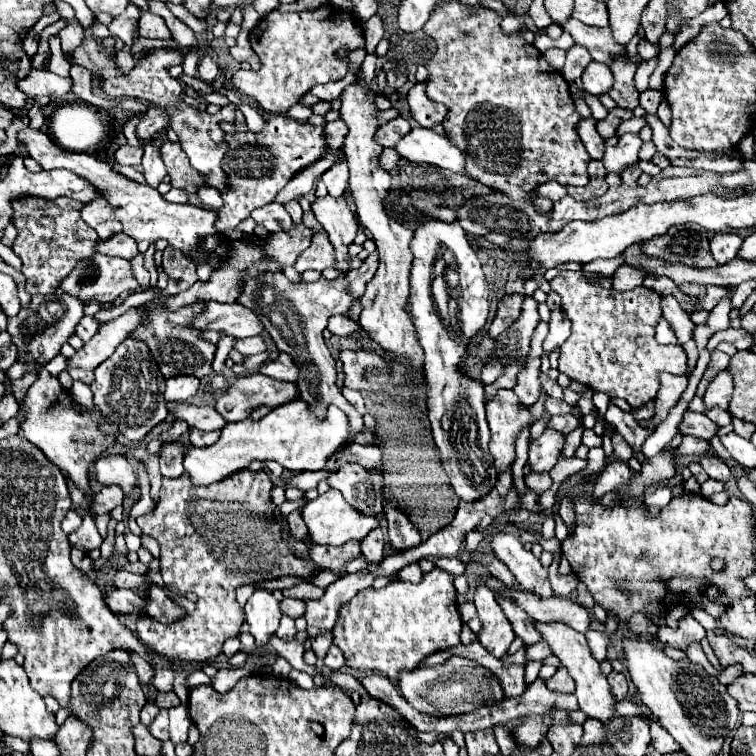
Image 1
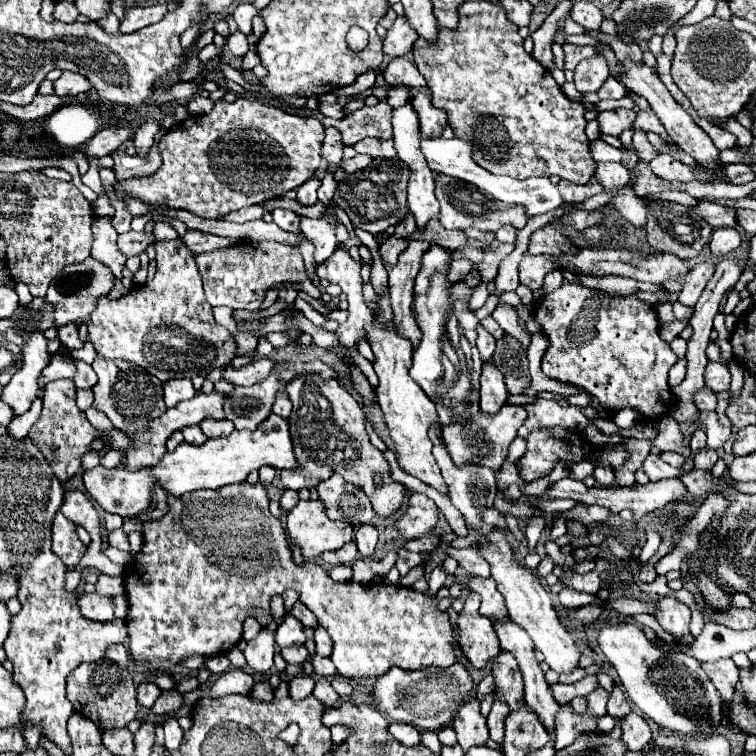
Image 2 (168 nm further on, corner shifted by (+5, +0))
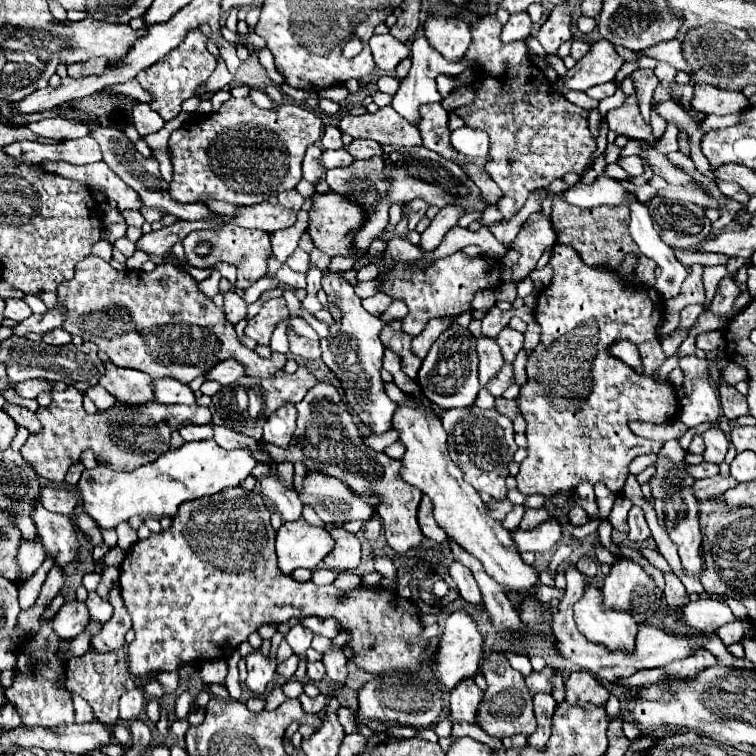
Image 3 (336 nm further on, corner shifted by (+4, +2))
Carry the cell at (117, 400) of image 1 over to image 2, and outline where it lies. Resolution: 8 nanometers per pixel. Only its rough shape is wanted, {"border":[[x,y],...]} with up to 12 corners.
{"border":[[93,361],[93,407],[127,435],[167,409],[157,377]]}

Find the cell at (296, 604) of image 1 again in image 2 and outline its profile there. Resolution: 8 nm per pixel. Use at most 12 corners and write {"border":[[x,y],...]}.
{"border":[[301,603],[293,605],[291,615],[305,627],[317,629],[317,617]]}

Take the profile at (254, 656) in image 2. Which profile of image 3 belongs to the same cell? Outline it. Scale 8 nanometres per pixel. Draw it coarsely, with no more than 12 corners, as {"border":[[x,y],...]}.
{"border":[[260,651],[246,655],[246,685],[262,695],[276,675],[274,659]]}

